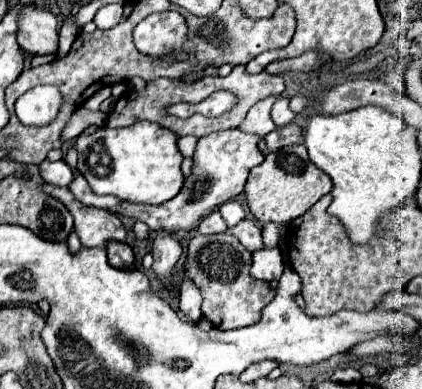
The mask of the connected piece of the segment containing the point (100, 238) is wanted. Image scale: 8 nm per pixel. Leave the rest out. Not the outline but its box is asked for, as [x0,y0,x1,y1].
[40,182,126,248]

